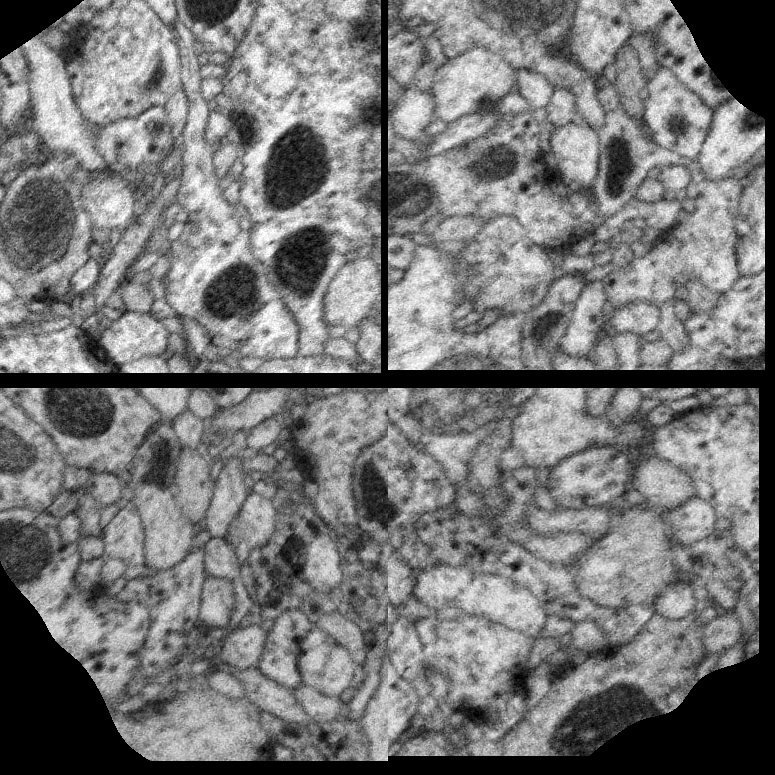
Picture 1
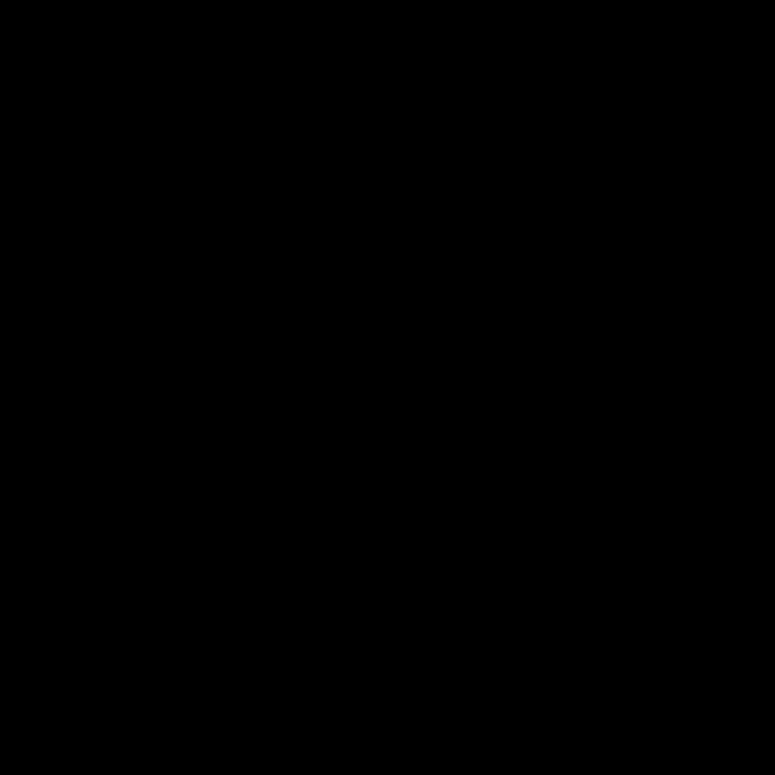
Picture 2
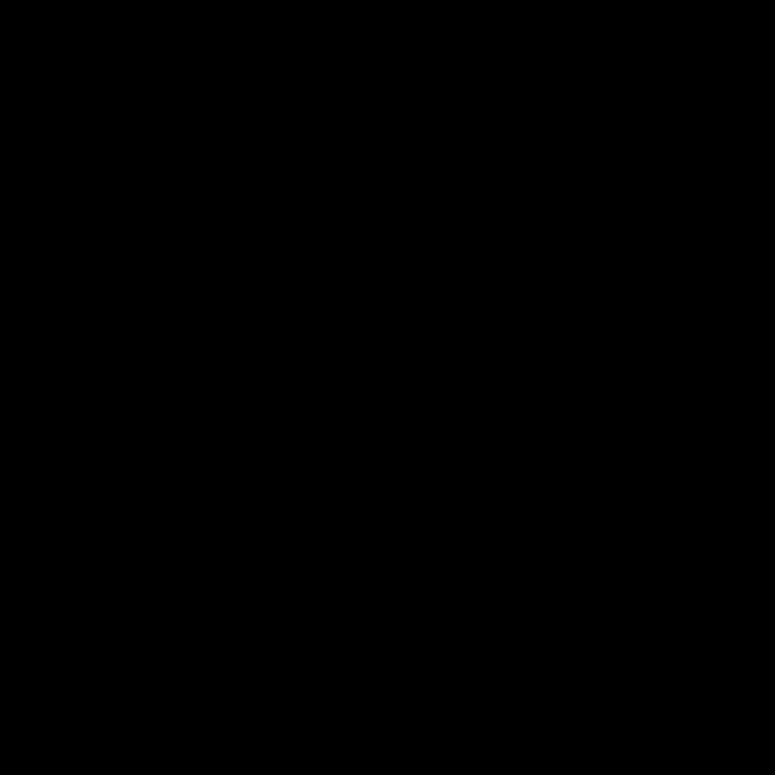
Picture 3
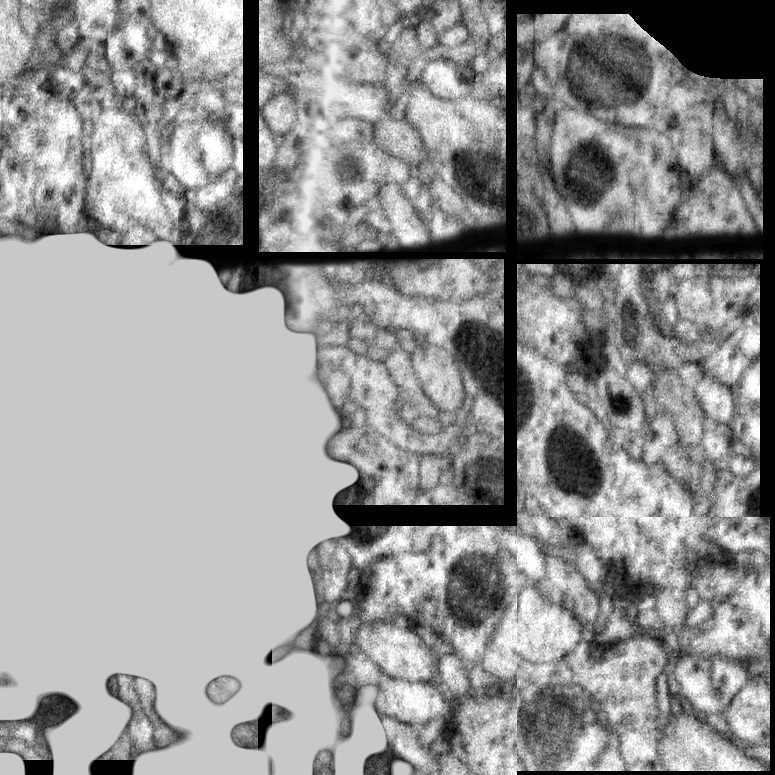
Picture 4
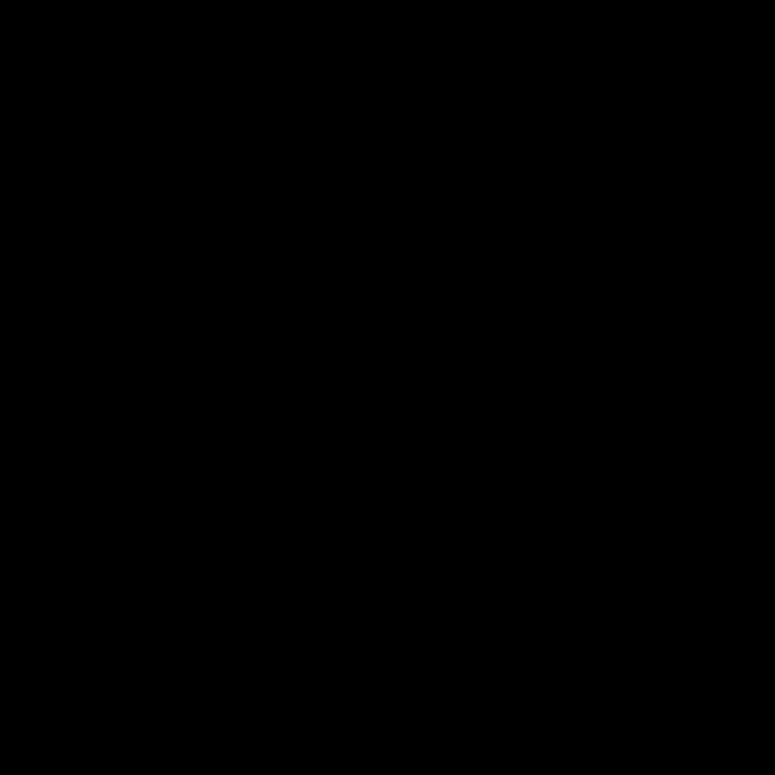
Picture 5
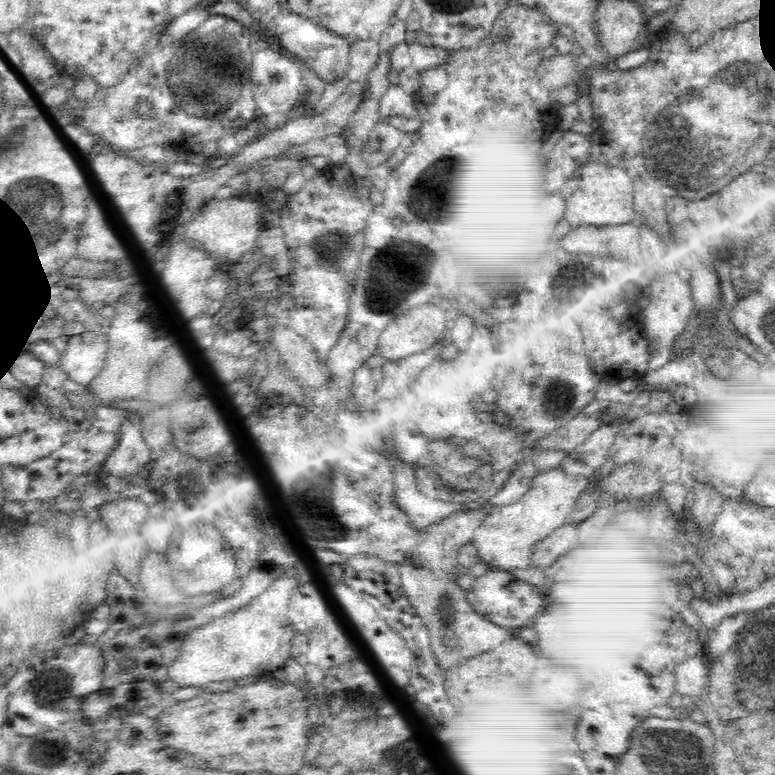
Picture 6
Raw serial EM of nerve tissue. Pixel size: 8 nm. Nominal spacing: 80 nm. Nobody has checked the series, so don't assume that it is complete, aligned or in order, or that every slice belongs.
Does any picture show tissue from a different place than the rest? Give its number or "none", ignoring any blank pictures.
none

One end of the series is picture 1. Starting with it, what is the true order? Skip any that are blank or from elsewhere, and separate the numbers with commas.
1, 6, 4

